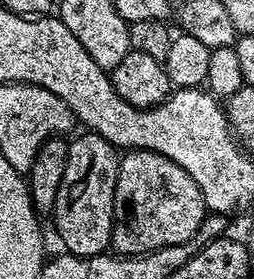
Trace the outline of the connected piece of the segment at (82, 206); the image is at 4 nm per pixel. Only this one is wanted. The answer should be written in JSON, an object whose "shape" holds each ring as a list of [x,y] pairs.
{"shape":[[[81,133],[77,140],[70,142],[66,165],[63,170],[63,181],[59,181],[59,193],[55,197],[55,205],[51,212],[53,223],[57,226],[57,235],[66,252],[71,255],[103,255],[110,250],[113,241],[113,198],[115,197],[115,181],[119,151],[103,137],[92,133]]]}

